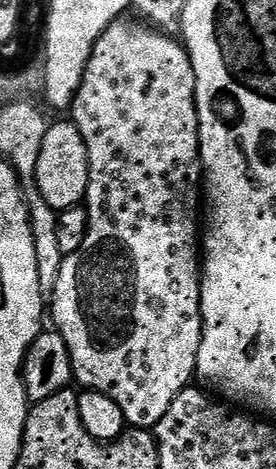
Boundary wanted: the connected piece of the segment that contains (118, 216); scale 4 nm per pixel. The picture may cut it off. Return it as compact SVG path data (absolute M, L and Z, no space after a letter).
M120 18L111 23L109 27L101 34L101 38L97 38L97 42L91 51L89 62L85 66L85 74L81 78L81 86L79 93L75 96L75 101L71 103L69 109L70 119L77 126L77 130L81 134L81 138L87 147L87 161L89 162L89 182L87 183L87 194L85 197L85 207L87 210L87 233L83 239L83 244L73 254L64 256L63 264L60 266L60 272L57 274L56 288L53 290L52 298L49 303L49 320L53 323L54 331L61 334L61 338L65 338L65 346L69 350L69 358L71 359L71 375L74 383L80 389L90 390L92 392L100 392L109 398L113 398L113 402L117 402L117 406L121 406L121 414L124 421L131 428L154 429L155 425L161 422L161 418L165 418L165 410L169 410L169 406L173 402L173 398L177 398L177 394L182 388L188 387L192 383L195 376L195 363L197 362L197 354L201 346L201 338L203 337L203 315L201 314L201 185L203 183L203 163L199 160L199 119L197 118L197 102L195 101L195 75L193 74L193 66L191 59L187 53L186 47L174 35L158 31L146 23L138 22L134 24L128 18Z

